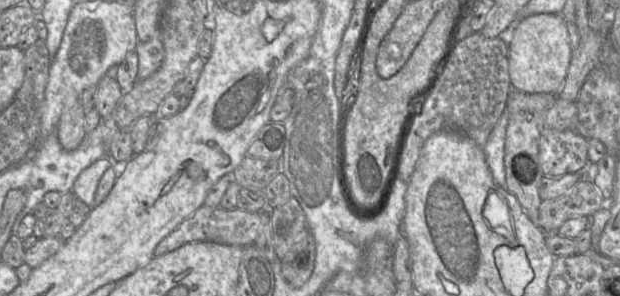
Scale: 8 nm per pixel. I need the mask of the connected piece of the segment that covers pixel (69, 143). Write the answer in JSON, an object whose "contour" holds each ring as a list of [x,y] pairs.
{"contour":[[[80,100],[62,113],[57,125],[57,135],[64,150],[75,150],[85,138],[85,114]]]}

